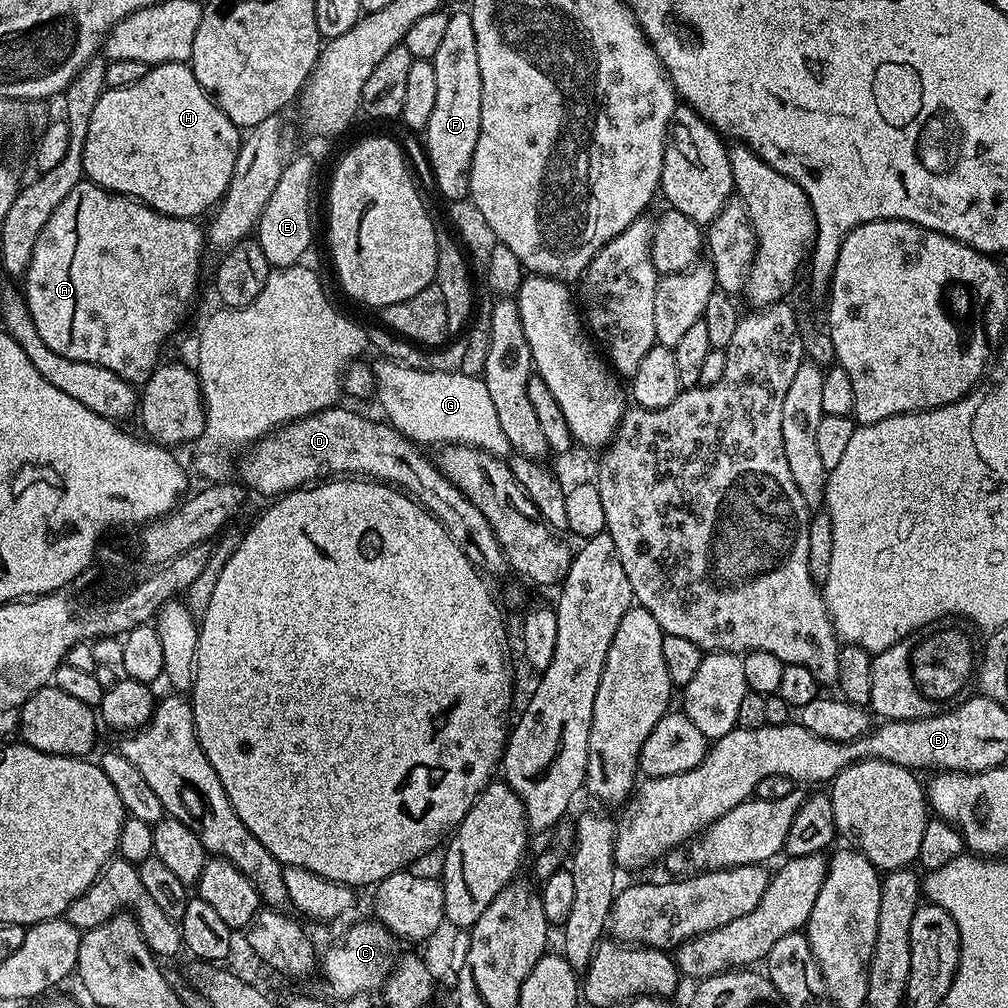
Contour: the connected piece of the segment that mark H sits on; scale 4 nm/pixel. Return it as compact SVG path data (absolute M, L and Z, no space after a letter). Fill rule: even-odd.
M157 64L149 67L138 82L130 86L118 86L117 88L105 87L98 102L95 103L94 112L90 117L90 126L86 135L84 154L84 175L93 184L102 186L108 192L117 192L123 196L131 196L134 200L141 200L146 206L153 208L155 212L161 212L167 216L186 216L200 218L204 211L215 209L224 196L224 191L230 186L230 178L234 174L234 162L238 162L240 145L242 143L241 129L236 127L230 118L216 105L215 99L208 95L208 91L194 78L191 67L183 64Z

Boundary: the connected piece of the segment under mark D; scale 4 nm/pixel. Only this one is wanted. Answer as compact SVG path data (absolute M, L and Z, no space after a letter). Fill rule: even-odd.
M340 407L324 408L321 412L315 412L313 416L303 416L291 424L277 427L261 440L257 440L241 455L245 456L241 458L240 464L238 460L238 476L239 472L241 476L239 479L249 489L257 488L262 495L268 496L267 498L279 498L297 488L303 488L313 482L323 482L329 478L367 478L382 484L391 484L401 492L408 493L416 503L432 513L452 535L454 542L458 542L460 549L472 559L473 564L479 566L485 573L493 572L496 576L506 572L508 559L504 557L504 551L494 530L490 530L490 522L486 522L482 510L478 510L478 506L474 506L474 502L470 502L470 498L466 498L466 494L462 494L462 490L458 490L458 486L454 486L454 482L450 482L446 474L442 474L435 459L424 453L427 451L421 450L416 441L404 436L383 419L371 420L368 416L359 416L348 408Z

